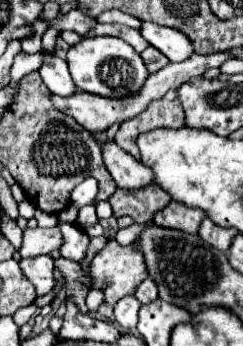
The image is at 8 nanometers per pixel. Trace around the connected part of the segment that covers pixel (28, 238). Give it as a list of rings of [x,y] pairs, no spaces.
[[[26,229],[24,231],[24,241],[20,247],[22,257],[36,257],[36,255],[48,255],[52,251],[58,251],[62,245],[60,229]]]

